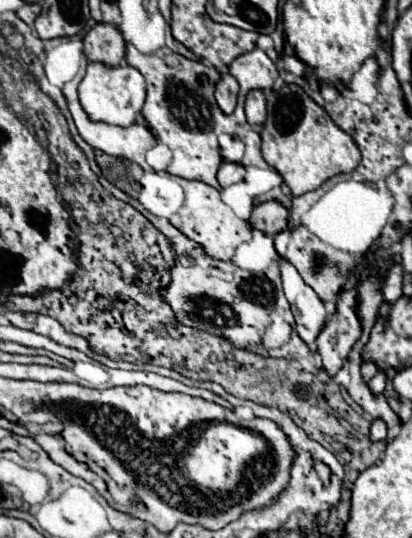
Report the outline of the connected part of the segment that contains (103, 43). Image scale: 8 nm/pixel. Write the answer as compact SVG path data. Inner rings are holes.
M95 24L83 38L85 56L91 62L101 62L105 66L119 66L125 58L125 40L117 26L113 24Z

